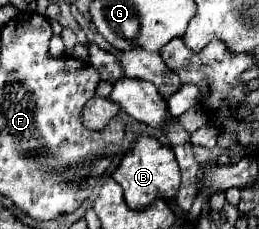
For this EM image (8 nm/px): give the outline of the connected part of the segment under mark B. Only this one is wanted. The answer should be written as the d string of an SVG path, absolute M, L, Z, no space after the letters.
M137 137L131 151L123 157L121 165L113 173L113 179L123 187L127 207L141 211L147 209L155 199L165 199L165 201L175 199L181 185L181 171L169 147L161 145L153 137Z

